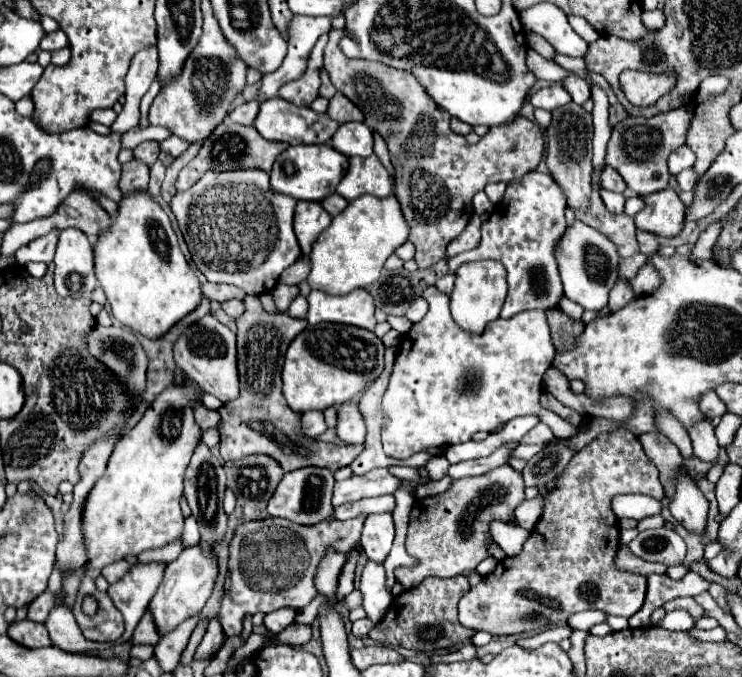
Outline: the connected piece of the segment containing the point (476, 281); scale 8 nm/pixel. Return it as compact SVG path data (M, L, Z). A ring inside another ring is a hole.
M497 261L465 263L455 271L455 289L451 293L451 315L455 323L469 333L483 333L485 325L499 317L507 295L505 269Z

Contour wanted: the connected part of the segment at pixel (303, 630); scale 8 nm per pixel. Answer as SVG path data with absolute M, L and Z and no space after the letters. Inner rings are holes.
M291 623L285 631L281 631L275 637L273 645L293 645L293 647L299 647L299 645L305 645L309 639L311 639L311 627L309 625Z

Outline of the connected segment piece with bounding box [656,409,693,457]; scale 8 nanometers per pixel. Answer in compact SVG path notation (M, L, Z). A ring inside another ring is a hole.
M659 410L656 415L659 430L680 450L683 457L693 455L691 439L683 425L667 410Z

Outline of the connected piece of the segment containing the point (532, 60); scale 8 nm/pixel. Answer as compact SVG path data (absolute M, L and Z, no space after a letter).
M527 49L527 67L535 73L537 79L545 79L545 81L561 81L565 75L571 75L571 71L559 67L555 61L547 61L543 59L537 51Z

